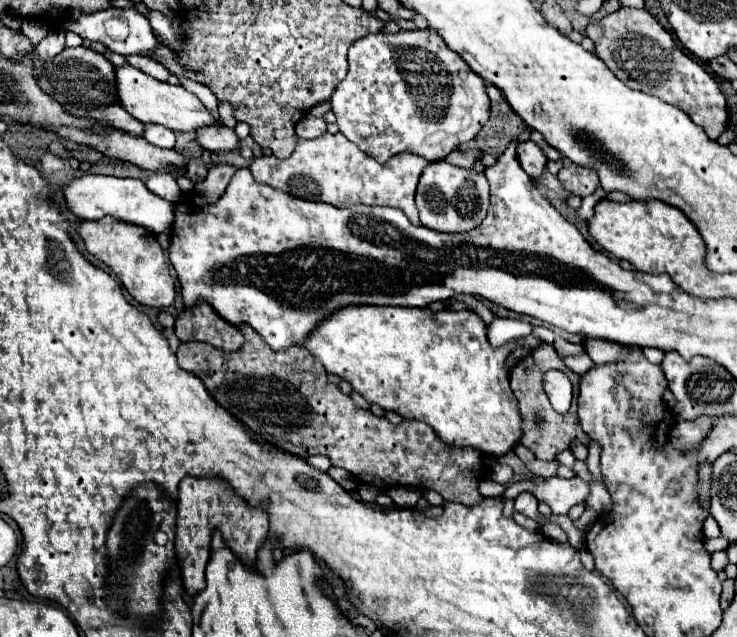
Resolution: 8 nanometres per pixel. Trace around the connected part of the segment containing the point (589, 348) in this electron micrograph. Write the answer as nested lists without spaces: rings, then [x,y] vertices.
[[[582,338],[582,344],[584,344],[584,350],[592,358],[594,364],[612,362],[618,354],[628,352],[624,346],[618,346],[614,342],[602,342],[602,338]]]

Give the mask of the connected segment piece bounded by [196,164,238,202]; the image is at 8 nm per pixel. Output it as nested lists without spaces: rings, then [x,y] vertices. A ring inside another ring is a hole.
[[[214,164],[208,170],[206,180],[202,184],[196,184],[196,192],[206,196],[210,202],[218,200],[224,194],[224,190],[226,190],[226,186],[228,186],[228,182],[230,182],[230,178],[234,176],[236,170],[238,168],[230,166],[230,164]]]

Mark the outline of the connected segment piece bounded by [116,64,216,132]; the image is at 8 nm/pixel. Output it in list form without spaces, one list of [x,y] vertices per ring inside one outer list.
[[[130,64],[116,68],[116,90],[126,112],[144,124],[160,124],[174,132],[192,132],[202,126],[216,124],[206,106],[194,94],[190,94],[182,86],[160,82]]]

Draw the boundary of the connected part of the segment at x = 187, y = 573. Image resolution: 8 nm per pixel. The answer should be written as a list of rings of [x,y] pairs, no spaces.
[[[190,478],[180,482],[178,490],[178,520],[176,520],[176,556],[182,568],[182,580],[188,596],[204,590],[204,570],[210,560],[210,542],[214,530],[222,532],[222,540],[234,552],[242,564],[252,568],[256,564],[256,552],[268,534],[268,516],[262,508],[248,506],[242,498],[226,486],[220,478]]]

